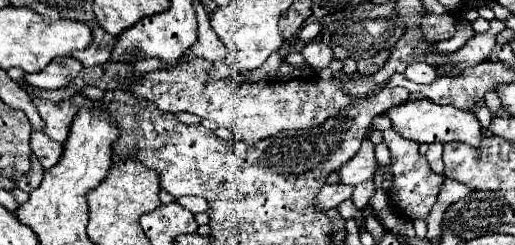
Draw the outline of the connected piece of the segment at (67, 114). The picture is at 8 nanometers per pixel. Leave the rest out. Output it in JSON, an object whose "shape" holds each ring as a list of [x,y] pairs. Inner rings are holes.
{"shape":[[[75,95],[73,99],[67,99],[67,101],[61,101],[61,103],[43,103],[43,99],[33,99],[41,119],[45,121],[45,133],[59,141],[59,143],[65,143],[67,135],[69,135],[69,127],[71,127],[71,119],[75,117],[75,113],[71,113],[71,105],[75,109],[79,107],[93,107],[91,101],[85,97],[85,95]]]}

